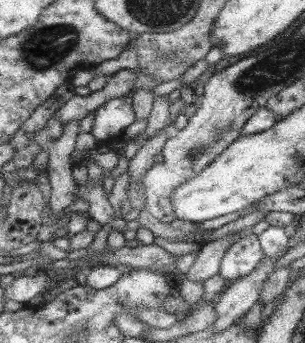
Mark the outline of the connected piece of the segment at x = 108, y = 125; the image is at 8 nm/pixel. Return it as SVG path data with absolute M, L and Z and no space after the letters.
M129 95L119 96L97 108L95 125L93 125L90 133L94 135L98 144L109 141L111 131L113 131L113 141L119 142L123 129L129 127L131 123L135 123L131 97Z

